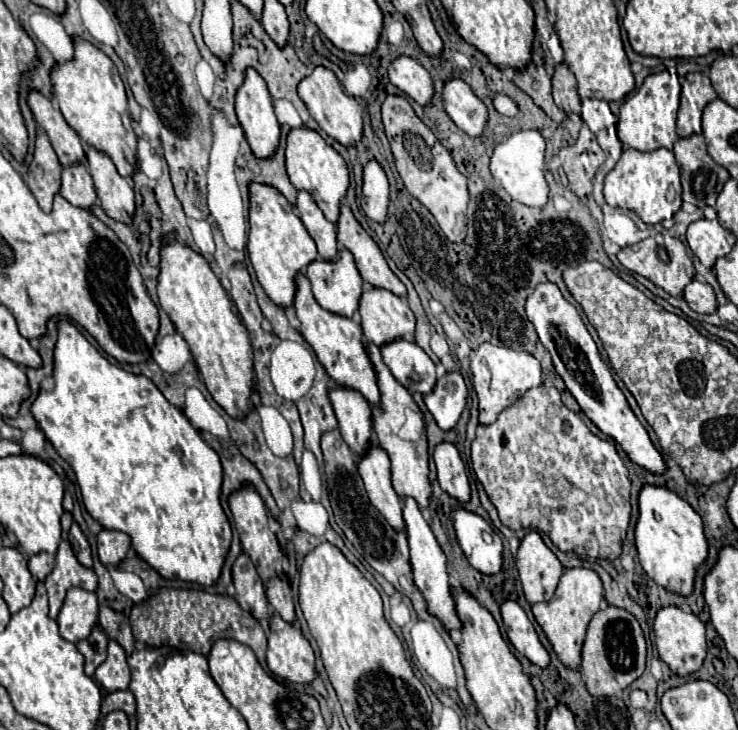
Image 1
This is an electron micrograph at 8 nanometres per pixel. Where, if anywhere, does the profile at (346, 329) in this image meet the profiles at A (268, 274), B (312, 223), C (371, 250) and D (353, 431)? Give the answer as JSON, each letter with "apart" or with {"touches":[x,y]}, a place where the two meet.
{"A":{"touches":[296,286]},"B":"apart","C":"apart","D":{"touches":[355,390]}}

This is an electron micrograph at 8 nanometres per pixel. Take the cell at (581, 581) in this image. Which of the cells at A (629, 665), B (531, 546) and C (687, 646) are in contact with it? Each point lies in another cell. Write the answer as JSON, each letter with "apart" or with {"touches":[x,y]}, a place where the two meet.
{"A":{"touches":[584,638]},"B":{"touches":[554,592]},"C":"apart"}

